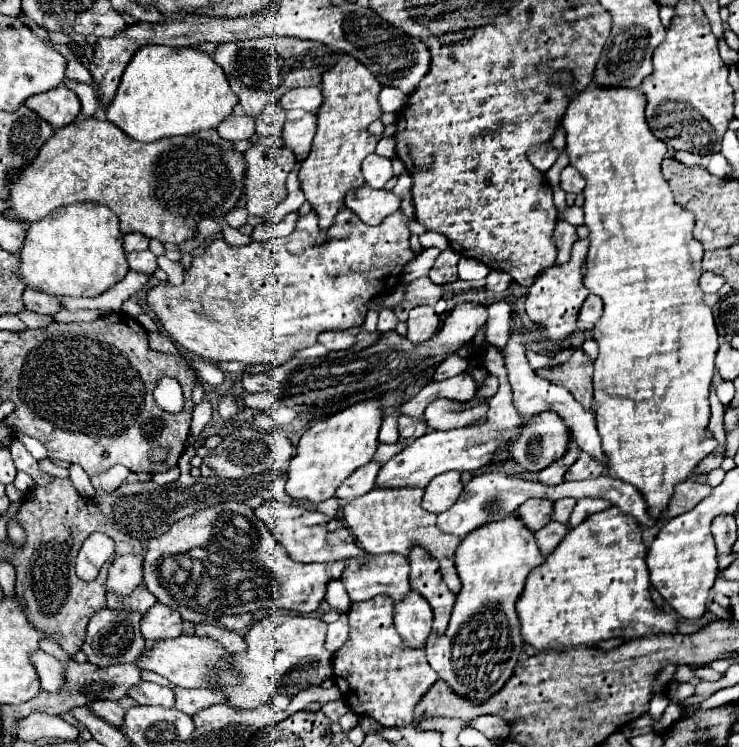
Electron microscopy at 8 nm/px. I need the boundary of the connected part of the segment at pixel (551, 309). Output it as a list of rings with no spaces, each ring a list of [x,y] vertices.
[[[579,240],[573,246],[571,260],[563,266],[553,266],[541,274],[541,278],[535,278],[533,286],[529,288],[527,300],[525,300],[525,312],[535,322],[539,328],[545,330],[545,338],[551,340],[553,344],[563,342],[569,338],[573,332],[577,332],[577,314],[581,310],[581,304],[589,296],[589,290],[583,286],[583,276],[581,276],[581,264],[583,258],[589,250],[589,240]]]

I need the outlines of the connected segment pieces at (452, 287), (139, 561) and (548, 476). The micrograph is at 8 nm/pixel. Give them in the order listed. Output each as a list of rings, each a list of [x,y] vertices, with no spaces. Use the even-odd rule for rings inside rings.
[[[427,276],[425,278],[417,278],[413,280],[411,284],[407,284],[407,290],[405,290],[405,300],[397,306],[397,310],[411,310],[415,306],[435,306],[439,298],[449,296],[449,294],[461,294],[461,292],[467,292],[471,290],[473,284],[471,282],[453,282],[453,284],[445,284],[445,286],[437,286],[433,284]]]
[[[125,554],[113,560],[109,568],[109,578],[107,578],[107,592],[127,596],[141,582],[143,582],[143,556],[141,554]]]
[[[569,442],[569,454],[565,458],[561,458],[561,462],[553,462],[553,466],[545,468],[539,472],[539,482],[547,484],[547,486],[557,486],[563,482],[565,472],[571,468],[571,464],[575,462],[575,458],[579,456],[579,450],[575,446],[575,442]]]

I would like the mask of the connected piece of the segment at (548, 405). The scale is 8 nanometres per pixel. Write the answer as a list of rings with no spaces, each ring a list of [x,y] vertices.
[[[511,334],[509,336],[509,342],[507,346],[503,348],[503,358],[505,358],[505,366],[507,366],[507,372],[509,372],[509,382],[513,386],[513,404],[517,406],[517,410],[521,410],[521,414],[525,414],[525,418],[533,418],[545,410],[553,410],[557,412],[563,420],[565,420],[565,426],[569,428],[571,432],[571,438],[577,442],[579,450],[587,452],[593,460],[601,462],[601,464],[607,464],[607,458],[605,458],[605,452],[601,448],[601,436],[597,432],[597,426],[595,426],[595,412],[593,410],[587,410],[583,408],[575,398],[573,394],[563,388],[563,386],[557,386],[557,384],[551,384],[549,380],[537,376],[527,358],[525,358],[525,334]]]

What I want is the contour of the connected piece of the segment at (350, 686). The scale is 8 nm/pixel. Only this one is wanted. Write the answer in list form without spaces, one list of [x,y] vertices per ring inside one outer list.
[[[379,594],[365,602],[353,602],[349,612],[349,640],[333,656],[333,678],[345,702],[355,714],[373,716],[381,726],[409,726],[413,708],[437,682],[425,652],[409,648],[393,624],[393,600]]]

